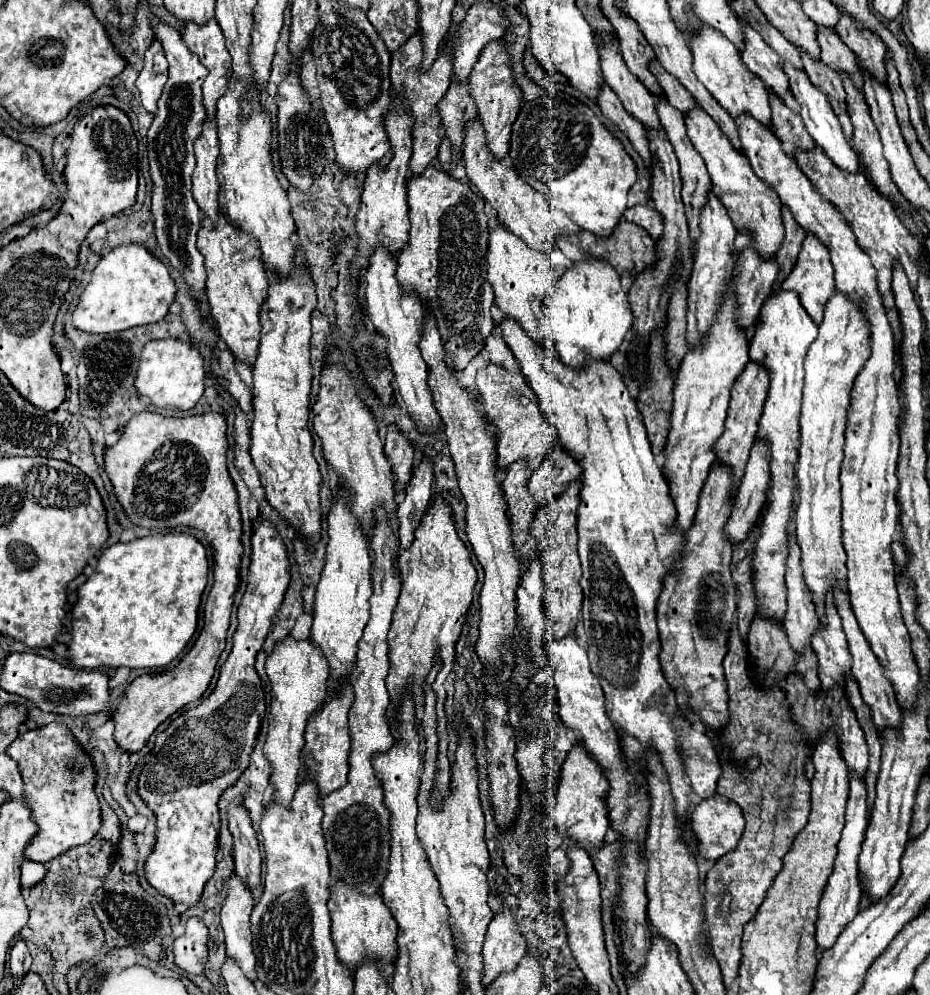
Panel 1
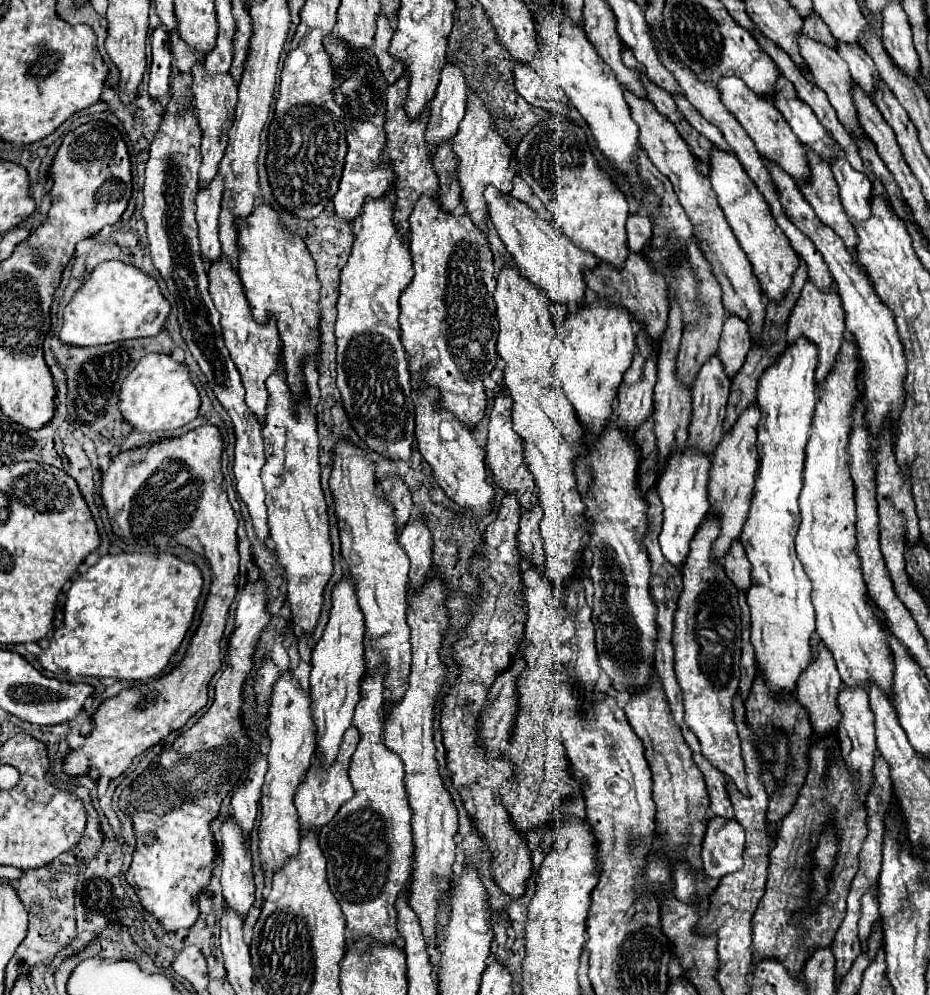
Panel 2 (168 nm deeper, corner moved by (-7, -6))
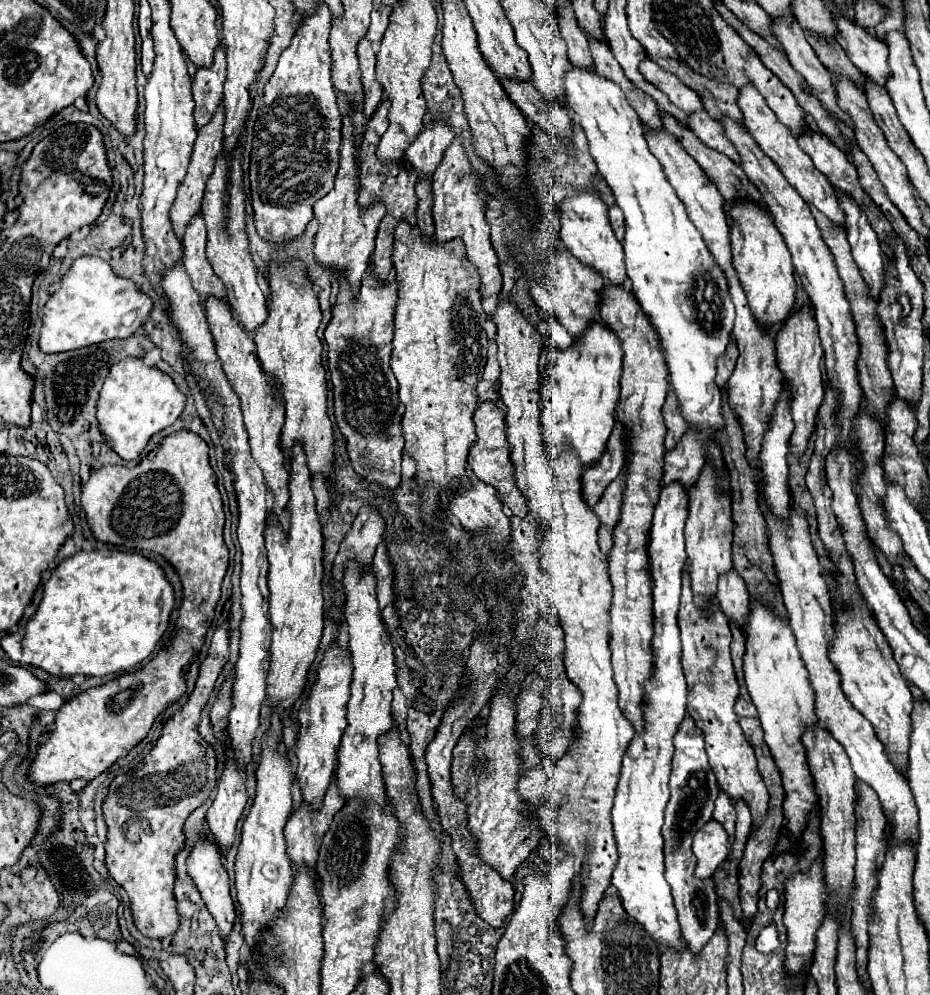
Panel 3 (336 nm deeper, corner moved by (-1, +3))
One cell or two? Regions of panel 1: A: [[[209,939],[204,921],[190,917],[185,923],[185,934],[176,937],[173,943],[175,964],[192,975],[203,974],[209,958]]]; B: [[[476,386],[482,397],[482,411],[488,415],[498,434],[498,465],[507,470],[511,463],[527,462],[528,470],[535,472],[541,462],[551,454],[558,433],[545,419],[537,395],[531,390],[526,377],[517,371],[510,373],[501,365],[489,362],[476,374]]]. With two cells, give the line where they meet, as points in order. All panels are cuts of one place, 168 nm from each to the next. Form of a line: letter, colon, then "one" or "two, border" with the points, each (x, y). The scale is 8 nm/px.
A: one
B: one

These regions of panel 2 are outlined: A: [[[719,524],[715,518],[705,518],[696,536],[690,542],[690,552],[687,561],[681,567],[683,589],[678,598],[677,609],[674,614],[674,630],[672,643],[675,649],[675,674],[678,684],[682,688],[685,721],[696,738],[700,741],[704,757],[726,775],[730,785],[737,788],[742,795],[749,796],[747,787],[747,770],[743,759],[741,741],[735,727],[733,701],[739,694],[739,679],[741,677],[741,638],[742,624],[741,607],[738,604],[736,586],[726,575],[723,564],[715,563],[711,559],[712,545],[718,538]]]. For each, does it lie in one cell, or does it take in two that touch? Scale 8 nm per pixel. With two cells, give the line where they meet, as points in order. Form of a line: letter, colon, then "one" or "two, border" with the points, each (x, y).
A: one

